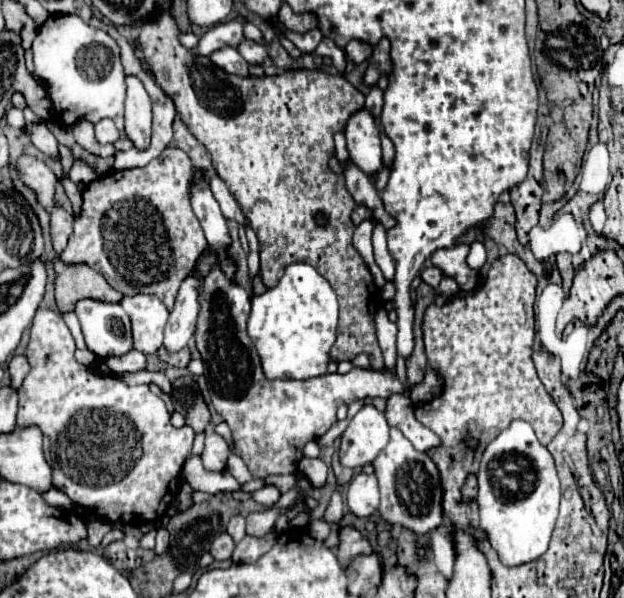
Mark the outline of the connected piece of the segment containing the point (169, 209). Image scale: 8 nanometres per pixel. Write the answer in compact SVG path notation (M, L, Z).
M166 147L158 161L150 161L150 165L142 169L110 171L90 181L84 189L84 203L74 217L72 229L72 213L66 213L54 201L58 179L50 167L30 155L18 159L20 179L36 191L38 201L50 211L50 233L54 247L58 251L62 249L62 263L84 263L104 275L122 295L152 293L160 297L168 309L174 307L180 283L206 247L206 237L188 199L186 181L190 169L190 157L182 149Z

